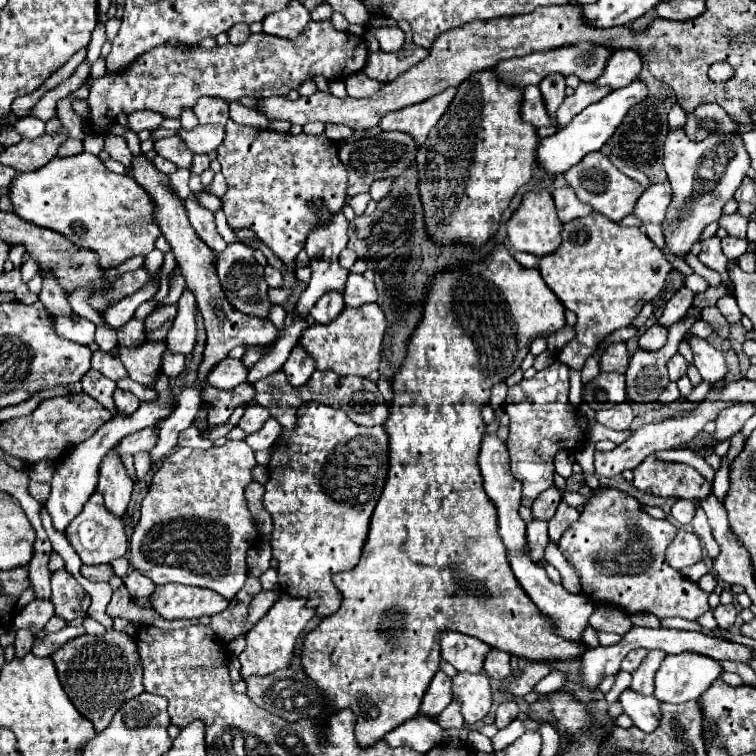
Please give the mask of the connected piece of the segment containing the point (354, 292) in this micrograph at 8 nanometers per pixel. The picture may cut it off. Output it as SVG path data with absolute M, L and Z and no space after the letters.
M350 272L344 286L344 300L348 306L362 306L366 302L376 302L374 282L368 282L364 276Z

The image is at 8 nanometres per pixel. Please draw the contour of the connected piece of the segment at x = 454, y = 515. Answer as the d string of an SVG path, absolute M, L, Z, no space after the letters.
M496 244L494 250L488 256L484 256L480 262L476 262L476 264L458 262L452 268L444 268L444 270L436 272L428 282L428 292L424 296L424 312L420 316L416 330L412 332L412 336L408 340L406 358L400 364L396 378L392 378L394 398L392 398L388 422L384 422L384 430L386 430L388 442L390 442L390 468L388 468L388 478L386 478L382 496L380 496L376 510L372 514L372 522L370 522L370 530L368 530L368 538L366 538L360 562L350 572L340 572L340 574L332 576L334 586L342 594L342 604L336 614L324 618L312 632L306 634L304 648L302 648L302 666L304 666L306 674L318 684L318 688L324 690L324 694L334 700L332 712L350 708L356 714L356 740L362 746L370 746L372 742L384 738L384 734L388 734L390 730L398 728L400 724L404 724L406 720L410 720L418 714L422 696L424 696L432 676L440 670L440 666L434 666L434 662L432 662L436 632L456 630L462 634L470 634L470 636L480 638L482 642L490 644L496 650L516 654L530 662L532 660L534 662L554 662L554 660L570 662L570 660L580 658L588 650L584 642L572 642L572 640L560 638L556 634L556 626L552 626L552 620L536 608L536 604L528 598L528 594L524 594L522 586L514 578L514 572L506 560L506 546L504 546L502 538L498 536L498 514L496 514L492 500L486 496L486 492L482 488L482 474L478 468L480 442L486 432L486 424L482 420L482 408L490 400L490 388L498 382L504 382L512 372L516 372L520 368L520 364L522 364L524 356L530 352L530 344L536 336L550 336L552 332L560 330L564 324L566 324L564 306L556 298L556 294L546 286L538 268L520 266L504 244Z

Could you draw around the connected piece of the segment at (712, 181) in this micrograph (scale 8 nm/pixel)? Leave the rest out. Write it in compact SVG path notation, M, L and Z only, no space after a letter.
M674 130L668 132L668 138L664 142L664 168L672 186L672 202L668 206L662 228L668 252L682 258L700 238L704 226L716 222L720 218L722 206L734 198L734 192L750 168L750 158L744 150L742 134L738 132L716 136L710 134L702 142L692 142L684 130Z

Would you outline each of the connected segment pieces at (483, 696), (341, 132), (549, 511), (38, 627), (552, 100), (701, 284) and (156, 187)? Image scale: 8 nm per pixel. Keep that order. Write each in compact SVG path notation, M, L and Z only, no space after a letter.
M460 672L452 680L452 694L462 702L462 716L468 724L482 720L492 706L492 690L486 674Z
M326 124L326 136L334 142L338 142L340 138L350 138L352 136L352 128L346 128L346 126L340 126L340 124Z
M556 486L548 488L544 494L540 494L540 498L536 498L536 502L532 504L532 514L534 518L540 518L540 520L550 520L560 504L562 496L560 496L560 490Z
M32 600L14 618L14 628L16 630L34 630L34 634L38 634L46 628L46 624L52 616L54 616L54 606L50 600Z
M550 74L548 78L544 78L544 82L540 82L540 92L552 118L556 118L556 108L562 104L566 96L564 90L566 90L566 78L560 78L560 74Z
M690 274L690 276L686 276L686 286L688 286L694 294L704 292L704 290L710 288L710 284L706 282L706 278L702 278L702 276L698 276L698 274Z
M146 154L134 156L132 166L126 174L130 178L134 178L146 190L148 196L152 196L152 202L154 202L152 218L158 222L162 236L168 240L168 244L178 260L178 266L182 270L182 276L186 280L186 286L192 290L192 294L196 294L196 304L198 304L198 310L202 312L204 326L206 326L206 348L204 348L204 356L202 356L198 374L206 374L214 362L220 362L222 358L226 358L226 354L236 346L266 344L268 342L266 334L270 334L270 342L274 342L278 338L278 328L270 320L240 314L240 310L236 310L224 298L224 292L220 288L220 280L216 276L216 268L212 266L214 252L198 238L198 234L190 226L188 216L186 216L186 208L184 208L184 200L180 200L178 194L174 192L174 188L168 184L168 174L156 170L156 166L152 166L152 160L146 158Z

